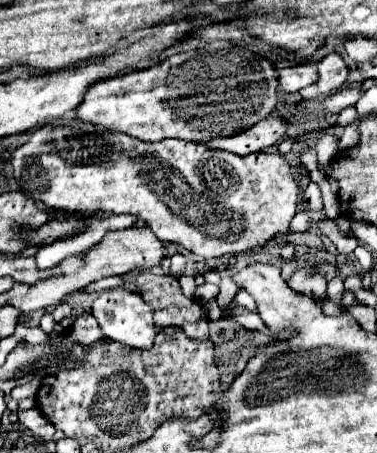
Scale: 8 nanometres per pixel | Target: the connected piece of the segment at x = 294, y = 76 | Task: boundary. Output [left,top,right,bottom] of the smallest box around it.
[279,63,317,93]

